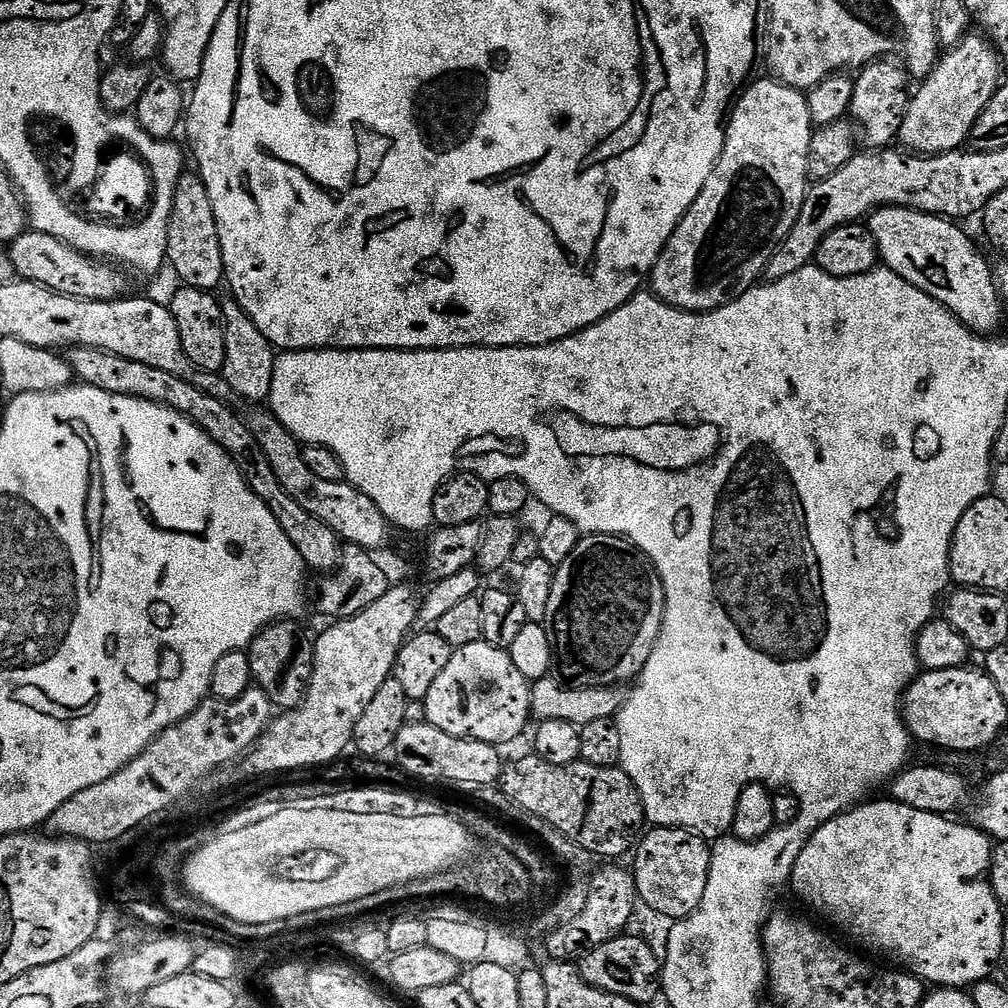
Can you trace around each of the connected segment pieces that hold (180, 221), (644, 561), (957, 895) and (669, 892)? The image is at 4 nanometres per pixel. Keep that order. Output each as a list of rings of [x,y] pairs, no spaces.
[[[185,174],[176,183],[176,193],[174,194],[174,202],[172,203],[172,217],[168,223],[168,255],[166,260],[170,268],[172,264],[173,270],[180,275],[179,283],[181,285],[190,288],[201,288],[203,284],[208,284],[213,290],[216,290],[220,288],[220,284],[225,279],[224,255],[222,254],[222,246],[218,238],[216,219],[210,218],[210,222],[192,222],[192,218],[188,218],[192,206],[196,210],[196,208],[200,208],[204,204],[202,202],[202,190],[206,190],[206,186],[204,185],[204,181],[196,174],[192,174],[192,176],[191,174]]]
[[[585,535],[581,538],[578,546],[574,546],[574,554],[556,568],[554,586],[550,590],[546,627],[552,637],[559,675],[578,688],[610,688],[623,685],[623,680],[631,681],[637,675],[637,665],[620,663],[635,650],[636,639],[647,620],[649,637],[654,638],[664,623],[664,587],[652,567],[652,559],[623,536]]]
[[[891,798],[868,803],[861,803],[849,811],[840,813],[834,819],[827,820],[809,835],[804,848],[798,854],[796,864],[792,867],[790,888],[800,895],[802,903],[809,904],[822,919],[829,920],[854,943],[861,944],[866,951],[873,952],[884,960],[893,960],[896,963],[893,965],[911,972],[913,976],[929,985],[964,990],[979,984],[981,980],[989,979],[993,975],[992,967],[999,962],[1000,955],[1004,952],[1004,916],[1000,913],[1002,905],[992,893],[991,883],[986,879],[992,867],[993,841],[971,823],[959,824],[958,821],[952,820],[956,818],[949,818],[939,812],[914,810]]]
[[[652,826],[639,837],[635,852],[636,894],[643,907],[645,904],[658,915],[669,916],[669,921],[672,922],[691,916],[702,902],[702,894],[706,894],[706,882],[712,861],[709,841],[701,833],[691,832],[688,828]]]

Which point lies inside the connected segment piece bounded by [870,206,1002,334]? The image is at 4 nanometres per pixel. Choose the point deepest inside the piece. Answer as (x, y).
(931, 252)

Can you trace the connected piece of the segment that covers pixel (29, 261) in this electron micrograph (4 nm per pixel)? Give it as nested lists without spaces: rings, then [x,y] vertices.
[[[25,230],[17,240],[11,241],[7,254],[19,279],[31,280],[55,292],[83,300],[115,300],[123,293],[120,291],[124,280],[111,268],[111,263],[79,252],[45,232]]]

